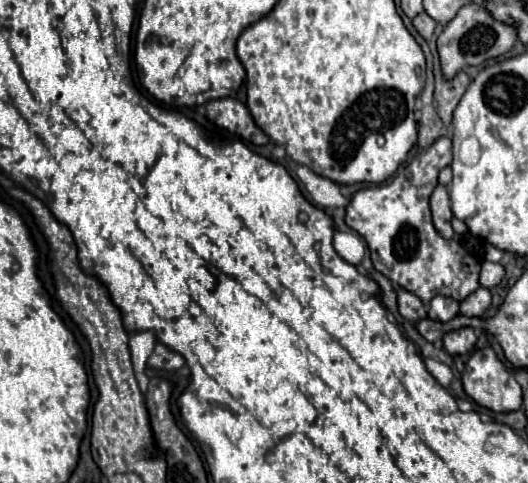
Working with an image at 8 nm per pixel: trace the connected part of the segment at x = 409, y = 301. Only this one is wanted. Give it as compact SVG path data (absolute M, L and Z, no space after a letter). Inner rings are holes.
M397 288L397 306L399 306L399 314L409 322L417 322L427 316L423 302L415 294L403 288Z

